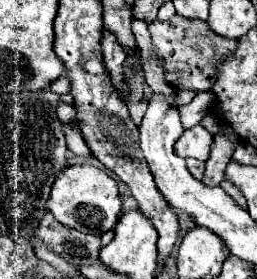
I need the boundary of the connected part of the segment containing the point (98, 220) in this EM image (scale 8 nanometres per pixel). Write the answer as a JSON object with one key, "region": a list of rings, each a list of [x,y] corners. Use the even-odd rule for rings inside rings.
{"region":[[[90,164],[64,168],[52,186],[46,206],[58,222],[62,222],[64,226],[82,230],[86,234],[104,234],[112,230],[122,212],[116,182],[102,168],[96,168]]]}

